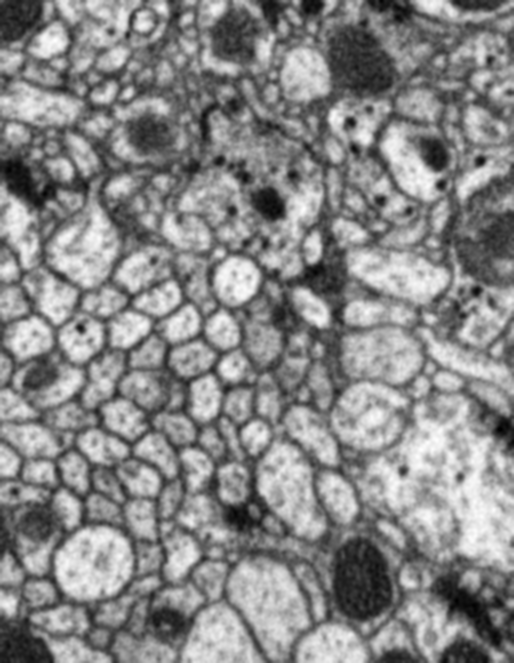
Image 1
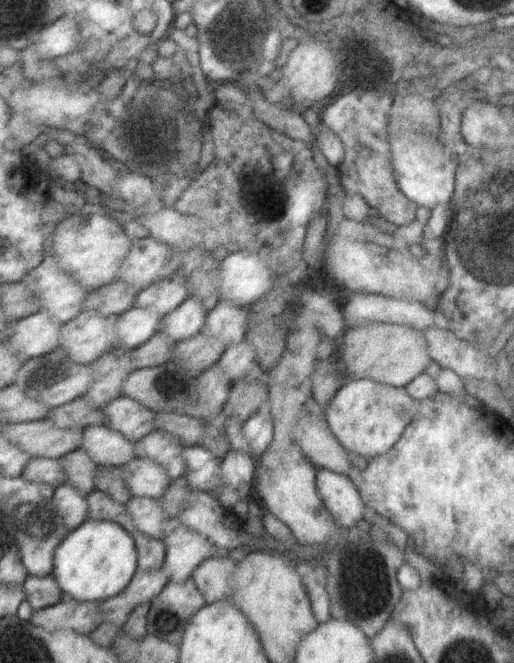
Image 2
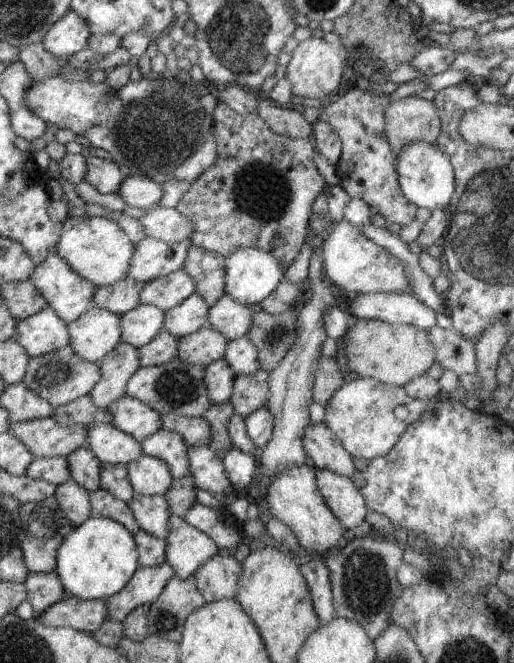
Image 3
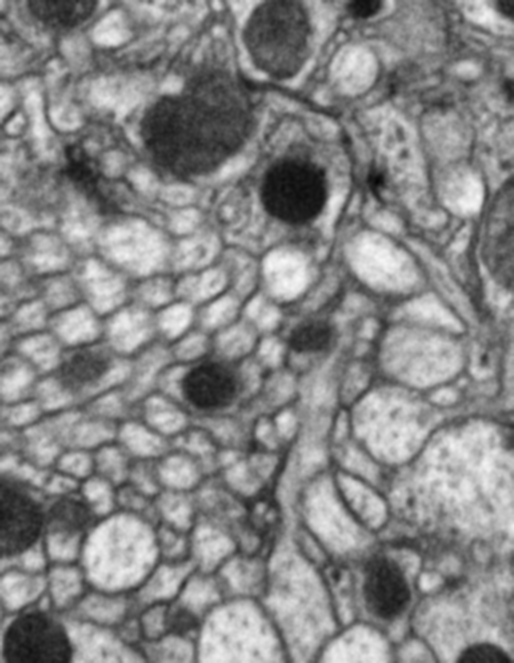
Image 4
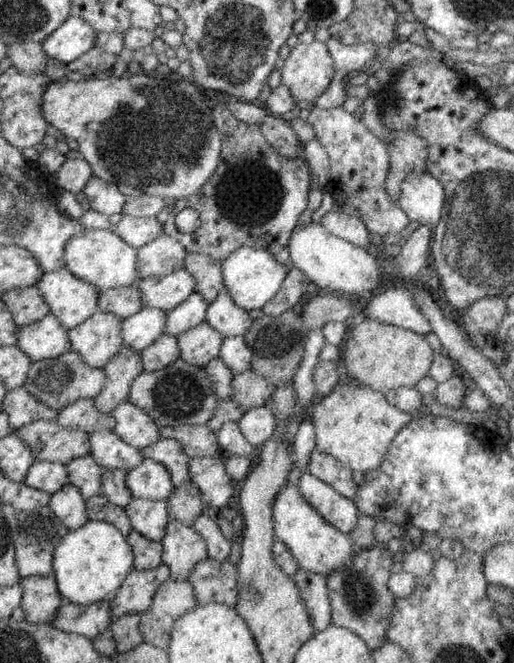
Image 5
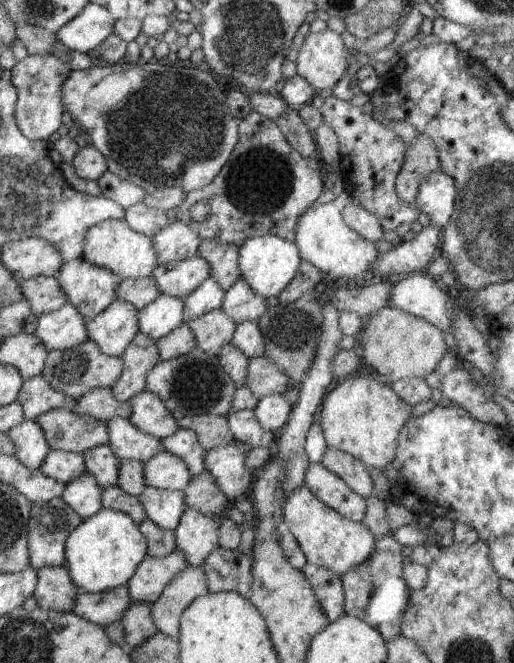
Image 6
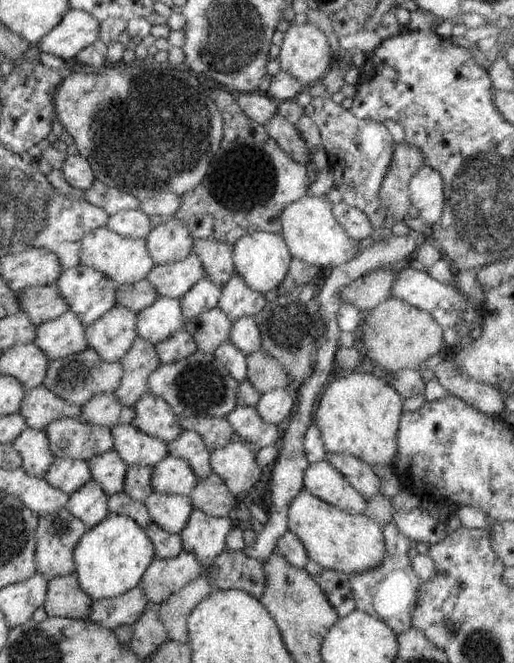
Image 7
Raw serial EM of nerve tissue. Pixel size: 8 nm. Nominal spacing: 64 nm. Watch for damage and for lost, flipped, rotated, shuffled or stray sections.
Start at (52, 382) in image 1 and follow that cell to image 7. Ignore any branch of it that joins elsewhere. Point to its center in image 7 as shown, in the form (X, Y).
(75, 380)

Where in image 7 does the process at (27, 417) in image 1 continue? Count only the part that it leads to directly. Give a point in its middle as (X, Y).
(40, 406)

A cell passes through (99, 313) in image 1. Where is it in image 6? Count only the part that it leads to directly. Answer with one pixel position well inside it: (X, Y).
(143, 292)

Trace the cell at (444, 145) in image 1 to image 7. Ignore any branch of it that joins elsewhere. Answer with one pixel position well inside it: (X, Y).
(426, 192)

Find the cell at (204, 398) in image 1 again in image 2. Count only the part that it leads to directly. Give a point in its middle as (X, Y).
(214, 386)

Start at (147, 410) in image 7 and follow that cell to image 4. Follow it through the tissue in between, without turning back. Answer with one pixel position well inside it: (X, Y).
(168, 419)

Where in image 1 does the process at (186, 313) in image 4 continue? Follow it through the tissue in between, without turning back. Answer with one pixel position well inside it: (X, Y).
(126, 331)

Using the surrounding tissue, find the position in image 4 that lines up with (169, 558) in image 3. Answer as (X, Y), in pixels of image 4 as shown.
(189, 557)

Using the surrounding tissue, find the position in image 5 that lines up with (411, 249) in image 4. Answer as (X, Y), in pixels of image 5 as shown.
(370, 252)

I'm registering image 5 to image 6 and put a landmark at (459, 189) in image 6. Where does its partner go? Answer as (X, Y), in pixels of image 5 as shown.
(448, 198)

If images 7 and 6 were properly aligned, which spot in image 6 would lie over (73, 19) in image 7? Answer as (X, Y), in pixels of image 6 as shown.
(97, 10)

